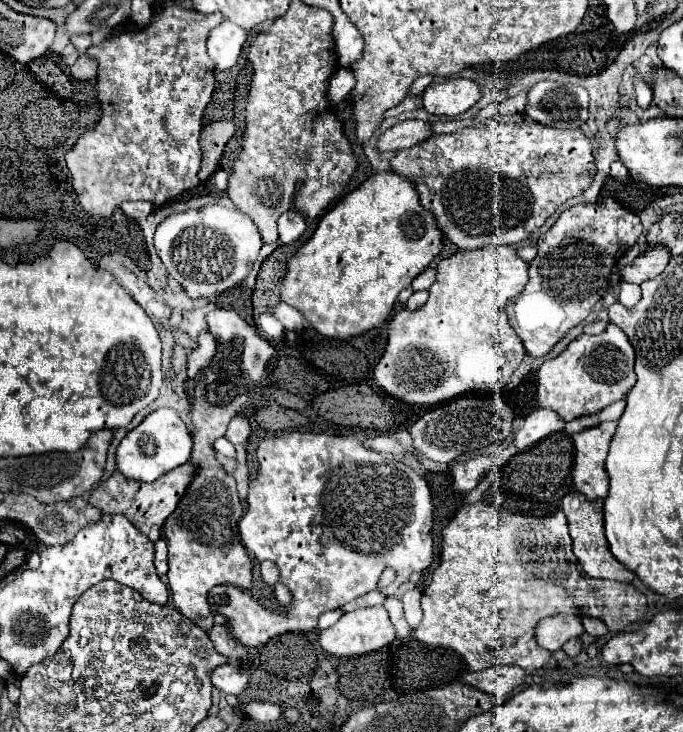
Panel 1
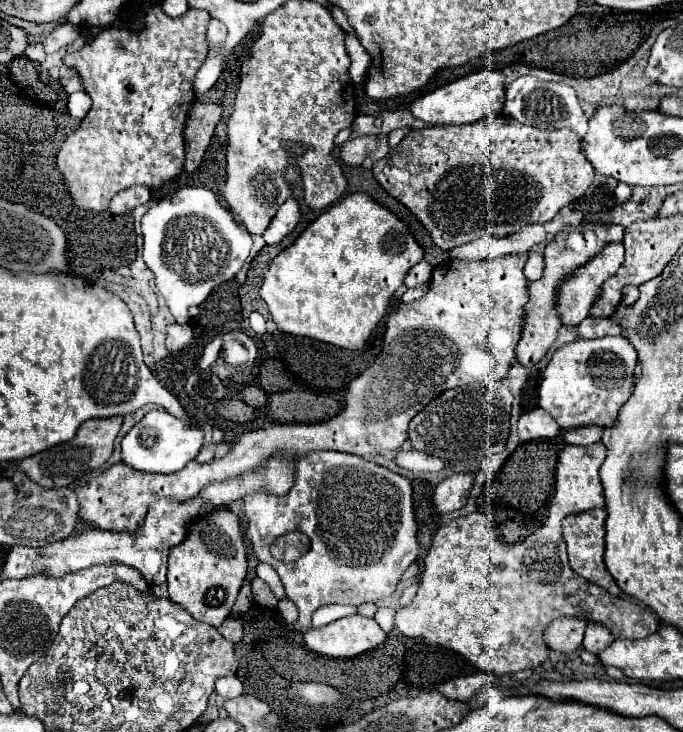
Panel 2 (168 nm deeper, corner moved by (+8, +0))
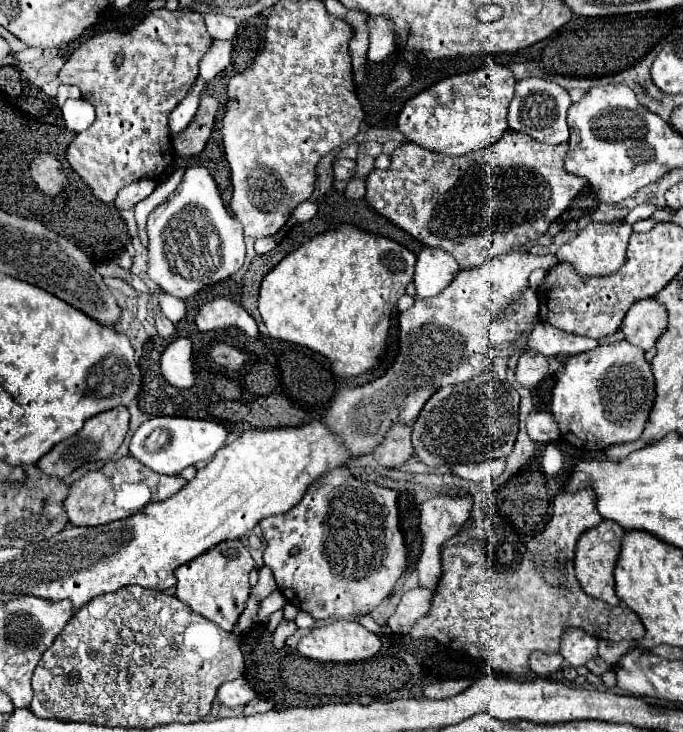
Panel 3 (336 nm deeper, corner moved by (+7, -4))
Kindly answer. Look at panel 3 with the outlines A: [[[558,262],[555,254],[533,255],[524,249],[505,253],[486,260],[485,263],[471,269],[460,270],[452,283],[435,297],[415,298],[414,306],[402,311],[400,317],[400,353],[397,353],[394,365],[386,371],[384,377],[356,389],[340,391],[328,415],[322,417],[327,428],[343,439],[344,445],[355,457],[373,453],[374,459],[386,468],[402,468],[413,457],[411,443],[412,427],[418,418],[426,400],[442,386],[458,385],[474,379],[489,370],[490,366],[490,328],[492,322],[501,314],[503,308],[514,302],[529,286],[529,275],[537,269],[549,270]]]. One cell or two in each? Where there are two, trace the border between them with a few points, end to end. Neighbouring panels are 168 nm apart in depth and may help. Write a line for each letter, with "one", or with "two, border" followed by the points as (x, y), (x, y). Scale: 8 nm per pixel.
A: two, border (411, 423), (407, 421), (397, 422), (383, 436), (372, 450), (373, 452)

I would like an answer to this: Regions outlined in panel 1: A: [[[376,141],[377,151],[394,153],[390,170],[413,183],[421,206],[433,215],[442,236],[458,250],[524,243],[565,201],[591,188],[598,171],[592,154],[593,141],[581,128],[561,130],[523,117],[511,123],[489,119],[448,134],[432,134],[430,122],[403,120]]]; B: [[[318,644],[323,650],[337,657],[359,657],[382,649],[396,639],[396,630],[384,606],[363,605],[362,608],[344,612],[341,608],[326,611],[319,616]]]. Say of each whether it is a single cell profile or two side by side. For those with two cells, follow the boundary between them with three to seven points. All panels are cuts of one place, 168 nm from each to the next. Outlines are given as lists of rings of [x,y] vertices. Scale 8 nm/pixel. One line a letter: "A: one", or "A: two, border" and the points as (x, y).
A: two, border (431, 134), (411, 146), (393, 152)
B: two, border (344, 612), (332, 625), (318, 630)

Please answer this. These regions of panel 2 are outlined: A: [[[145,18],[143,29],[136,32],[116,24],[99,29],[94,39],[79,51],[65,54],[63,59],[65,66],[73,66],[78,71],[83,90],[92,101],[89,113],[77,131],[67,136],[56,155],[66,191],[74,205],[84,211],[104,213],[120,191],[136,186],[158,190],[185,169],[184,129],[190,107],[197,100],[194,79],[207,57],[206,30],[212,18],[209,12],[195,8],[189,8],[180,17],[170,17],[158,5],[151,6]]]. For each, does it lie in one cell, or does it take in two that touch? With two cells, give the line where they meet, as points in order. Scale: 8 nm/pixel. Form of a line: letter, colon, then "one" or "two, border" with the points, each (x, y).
A: one

